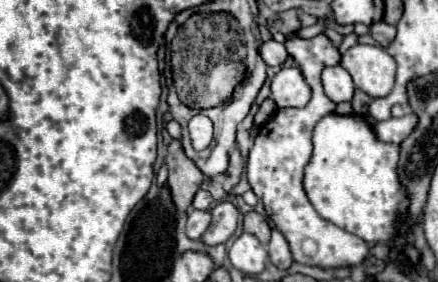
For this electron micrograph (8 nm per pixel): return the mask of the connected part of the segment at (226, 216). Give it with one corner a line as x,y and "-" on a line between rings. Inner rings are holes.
225,200
225,202
219,202
213,210
211,210
211,226
207,228
207,232
201,236
205,244
223,244
227,242
227,238
235,232
237,228
237,222
239,222
239,210
233,202

